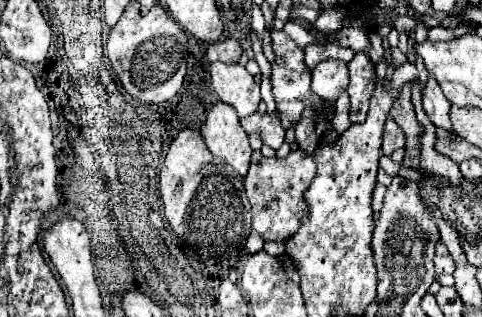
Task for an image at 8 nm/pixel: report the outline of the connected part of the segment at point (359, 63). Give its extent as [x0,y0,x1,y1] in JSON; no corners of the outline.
[348,54,376,122]

